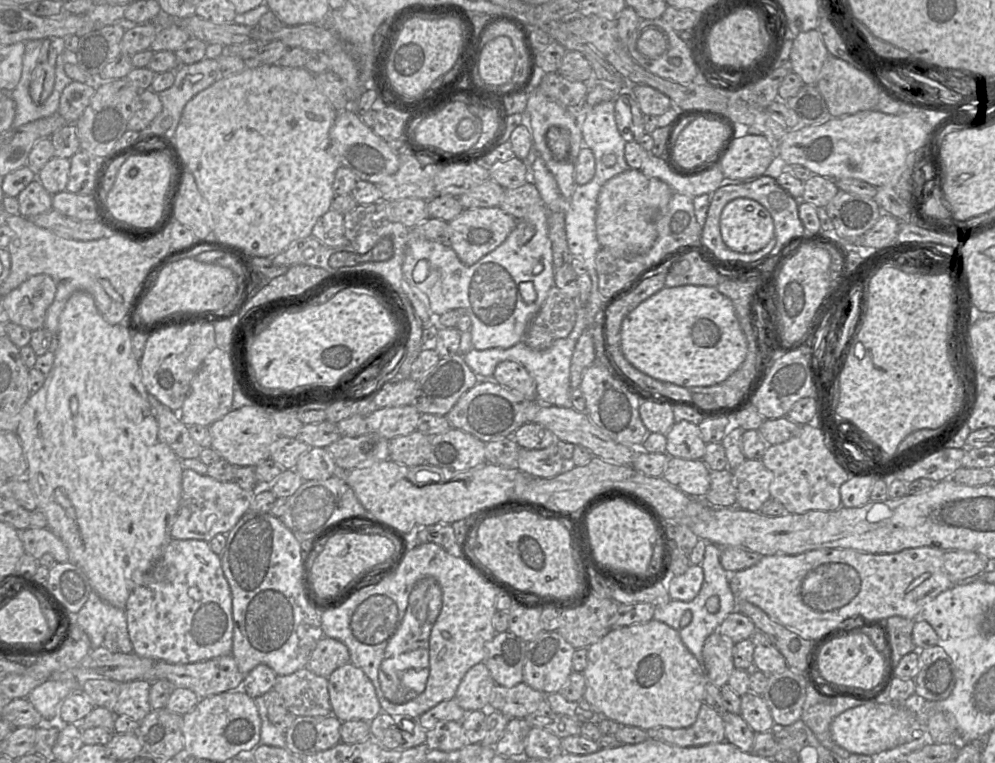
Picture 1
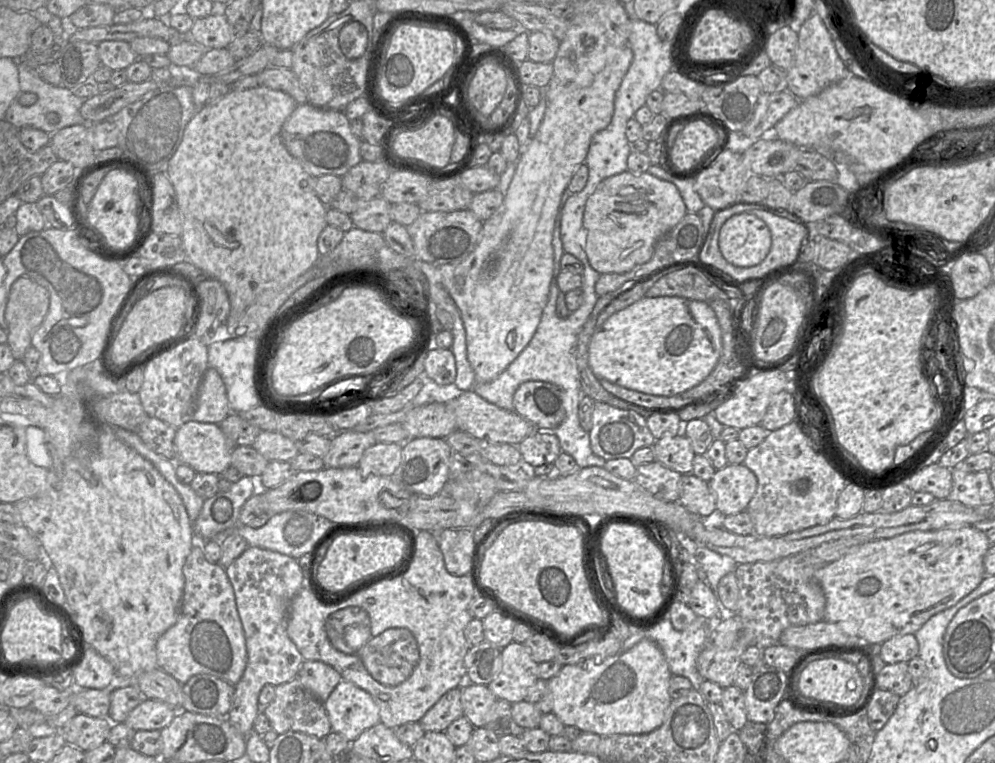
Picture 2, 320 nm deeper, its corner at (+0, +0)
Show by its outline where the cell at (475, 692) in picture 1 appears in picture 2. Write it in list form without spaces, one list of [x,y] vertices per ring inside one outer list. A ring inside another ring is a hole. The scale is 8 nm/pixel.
[[[454,688],[443,695],[419,723],[426,732],[445,732],[453,721],[462,716],[461,689]]]

